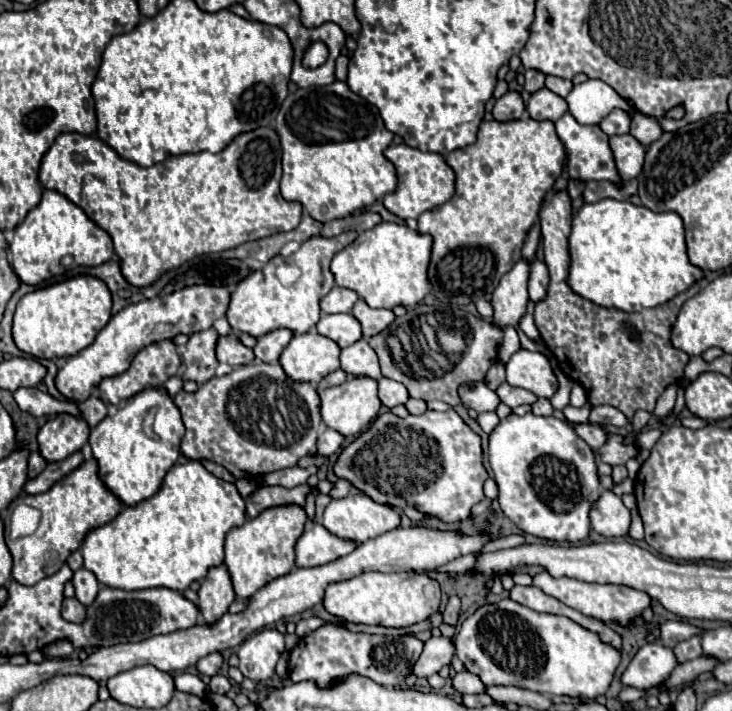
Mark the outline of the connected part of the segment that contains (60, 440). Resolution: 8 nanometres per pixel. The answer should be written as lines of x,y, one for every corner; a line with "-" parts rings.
57,414
39,430
39,450
47,462
65,460
83,448
83,444
89,440
89,432
89,424
83,418

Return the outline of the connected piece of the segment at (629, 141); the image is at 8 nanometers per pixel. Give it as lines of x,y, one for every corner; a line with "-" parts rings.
623,134
623,136
611,136
611,150
615,154
615,164
617,170
621,174
621,178
633,180
637,178
637,174
643,168
643,160
645,160
645,146
637,144
637,138
631,134

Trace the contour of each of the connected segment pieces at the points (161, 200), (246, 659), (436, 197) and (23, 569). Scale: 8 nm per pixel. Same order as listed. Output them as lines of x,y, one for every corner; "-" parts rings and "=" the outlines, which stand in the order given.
255,128
233,138
219,154
197,152
169,156
159,164
143,168
121,158
109,144
97,136
67,132
57,136
51,148
41,158
39,182
45,188
57,190
71,202
81,206
87,216
107,230
113,238
115,252
121,258
121,270
133,286
149,286
165,270
181,266
199,254
223,252
249,240
259,240
277,232
297,228
303,206
287,202
279,192
281,180
281,144
273,128
=
265,628
239,646
239,670
247,678
263,682
275,674
275,664
283,652
283,634
275,628
=
393,144
385,150
385,156
395,164
397,178
399,178
397,190
383,198
385,208
389,212
393,212
395,216
399,216
403,220
417,218
421,212
445,204
455,194
455,172
441,154
421,152
407,144
397,144
397,146
=
93,458
85,460
81,468
69,472
69,476
61,478
47,492
35,496
19,496
19,502
37,508
43,516
37,532
25,538
7,540
7,546
13,554
13,578
25,586
33,586
45,576
55,574
65,564
67,556
81,546
89,530
111,522
123,510
121,500
117,500
117,496
113,496
113,492
101,484
101,478
97,476
97,460

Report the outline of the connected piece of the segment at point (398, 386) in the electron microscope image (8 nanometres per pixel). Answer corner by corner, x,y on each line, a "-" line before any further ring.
381,376
377,380
377,386
379,386
379,400
387,408
393,408
397,404
405,404
407,398
409,398
409,392
401,382
395,382
395,380
389,380
389,378

